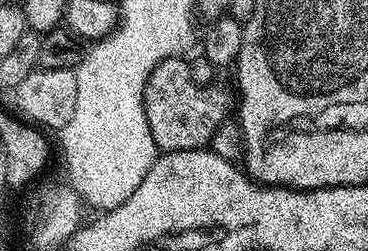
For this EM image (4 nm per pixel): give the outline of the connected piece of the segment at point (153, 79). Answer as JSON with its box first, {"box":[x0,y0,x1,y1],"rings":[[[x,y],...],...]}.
{"box":[144,57,232,151],"rings":[[[185,57],[166,58],[148,76],[148,84],[144,88],[144,108],[148,116],[148,128],[152,132],[152,140],[158,145],[159,151],[197,150],[205,147],[211,141],[216,129],[222,122],[227,121],[232,110],[232,102],[226,99],[222,90],[210,90],[209,85],[199,84],[191,79],[190,62]]]}

